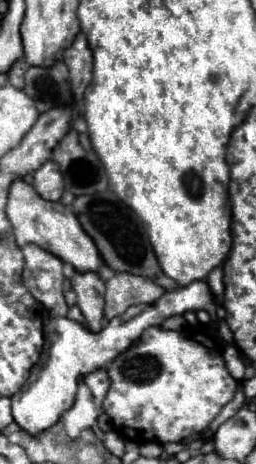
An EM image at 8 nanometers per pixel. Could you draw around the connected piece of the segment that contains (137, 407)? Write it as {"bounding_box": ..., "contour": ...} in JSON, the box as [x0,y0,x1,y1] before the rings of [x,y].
{"bounding_box":[104,328,238,444],"contour":[[[146,328],[138,342],[134,342],[124,354],[120,354],[110,366],[110,390],[104,398],[104,412],[112,418],[114,428],[126,436],[128,440],[142,444],[142,442],[182,442],[190,434],[204,432],[212,420],[220,414],[222,406],[234,398],[238,382],[230,376],[226,362],[218,344],[212,338],[194,340],[182,332],[164,330],[164,328]]]}

